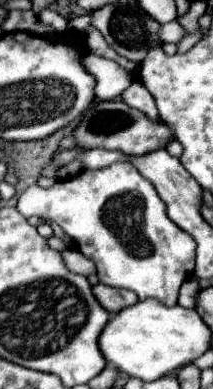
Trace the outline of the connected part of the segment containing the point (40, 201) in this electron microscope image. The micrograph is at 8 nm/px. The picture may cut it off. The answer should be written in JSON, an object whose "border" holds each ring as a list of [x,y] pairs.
{"border":[[[117,161],[97,171],[81,171],[75,177],[59,179],[53,187],[41,189],[37,185],[27,187],[17,199],[17,211],[23,217],[43,217],[55,221],[65,235],[69,235],[77,249],[95,263],[99,283],[111,287],[123,287],[137,293],[139,299],[159,299],[163,305],[175,305],[179,287],[193,275],[195,267],[195,241],[183,229],[179,229],[165,211],[165,203],[159,199],[153,185],[143,179],[137,169],[127,161]]]}

